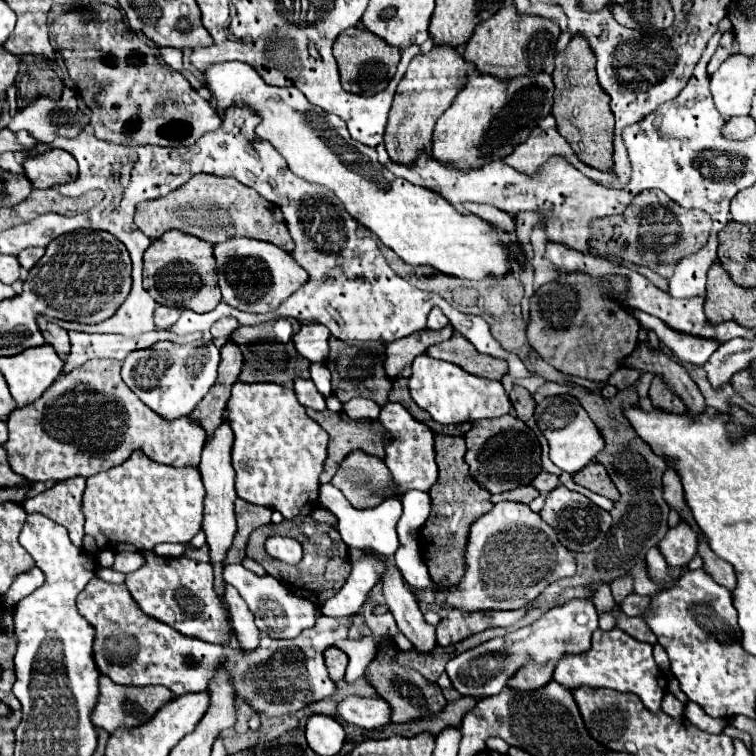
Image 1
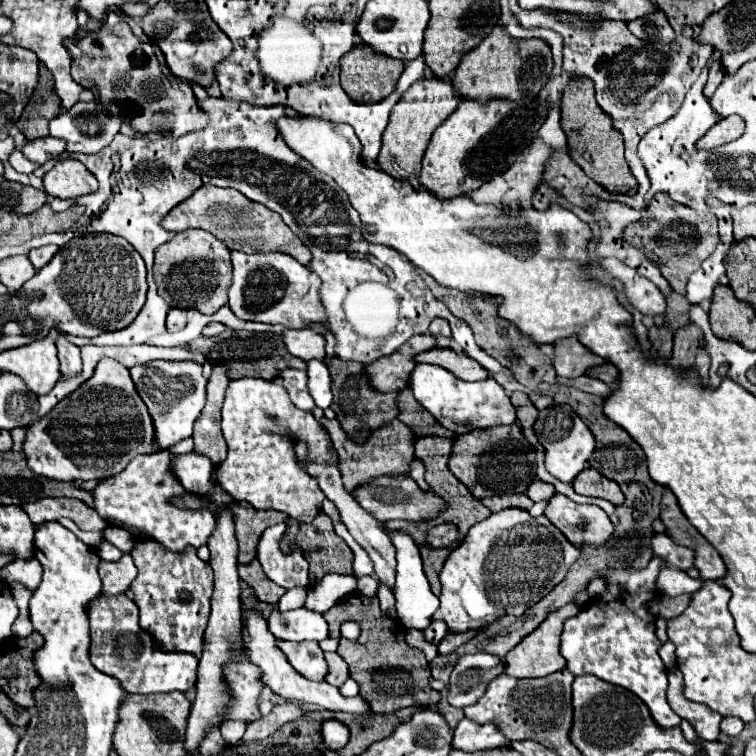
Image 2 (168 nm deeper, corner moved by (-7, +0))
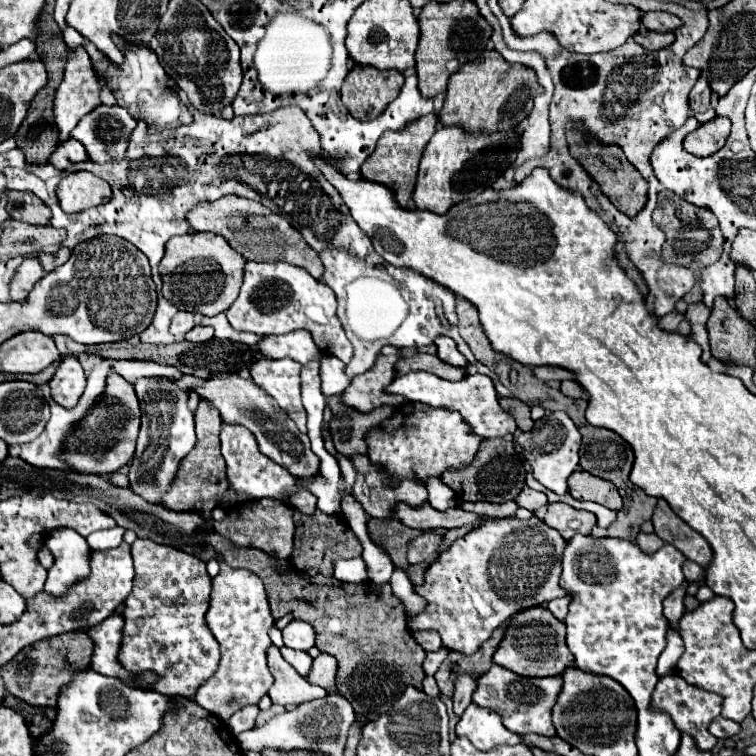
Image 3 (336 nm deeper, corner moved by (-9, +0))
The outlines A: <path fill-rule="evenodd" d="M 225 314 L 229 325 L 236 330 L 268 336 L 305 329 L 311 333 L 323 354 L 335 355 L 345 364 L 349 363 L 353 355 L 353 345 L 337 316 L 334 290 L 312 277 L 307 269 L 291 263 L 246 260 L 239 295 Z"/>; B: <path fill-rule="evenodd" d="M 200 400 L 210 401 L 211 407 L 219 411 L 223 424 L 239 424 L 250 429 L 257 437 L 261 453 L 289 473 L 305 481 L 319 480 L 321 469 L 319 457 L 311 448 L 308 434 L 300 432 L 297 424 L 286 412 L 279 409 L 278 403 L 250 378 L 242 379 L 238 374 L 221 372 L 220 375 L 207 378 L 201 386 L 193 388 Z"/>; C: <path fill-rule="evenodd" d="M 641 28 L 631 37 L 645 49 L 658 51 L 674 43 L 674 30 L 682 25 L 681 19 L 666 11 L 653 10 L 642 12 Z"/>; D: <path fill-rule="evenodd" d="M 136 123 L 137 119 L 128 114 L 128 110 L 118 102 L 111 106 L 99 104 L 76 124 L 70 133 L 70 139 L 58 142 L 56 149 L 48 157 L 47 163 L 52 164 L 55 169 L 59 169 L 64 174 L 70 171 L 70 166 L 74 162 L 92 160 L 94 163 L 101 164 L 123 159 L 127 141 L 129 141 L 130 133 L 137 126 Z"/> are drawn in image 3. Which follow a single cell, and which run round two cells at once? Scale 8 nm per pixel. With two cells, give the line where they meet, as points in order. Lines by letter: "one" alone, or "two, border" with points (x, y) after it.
A: one
B: one
C: two, border (641, 28), (645, 27), (655, 31), (672, 32)
D: two, border (71, 138), (73, 137), (81, 144), (89, 159)

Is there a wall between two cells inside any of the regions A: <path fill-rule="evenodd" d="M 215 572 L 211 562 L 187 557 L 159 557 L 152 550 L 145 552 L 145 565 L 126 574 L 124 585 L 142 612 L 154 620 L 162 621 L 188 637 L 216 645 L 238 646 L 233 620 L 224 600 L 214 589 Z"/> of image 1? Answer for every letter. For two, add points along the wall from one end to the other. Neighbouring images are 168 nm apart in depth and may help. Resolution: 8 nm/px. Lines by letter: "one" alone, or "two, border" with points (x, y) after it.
A: one

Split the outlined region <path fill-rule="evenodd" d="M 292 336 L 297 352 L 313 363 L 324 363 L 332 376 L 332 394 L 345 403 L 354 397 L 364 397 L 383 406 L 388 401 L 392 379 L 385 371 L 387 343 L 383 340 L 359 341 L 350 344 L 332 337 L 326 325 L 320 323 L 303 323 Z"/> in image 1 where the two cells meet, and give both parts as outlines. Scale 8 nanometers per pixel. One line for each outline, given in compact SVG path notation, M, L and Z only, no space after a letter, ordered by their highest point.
M303 323L292 336L297 352L313 363L324 363L329 358L329 339L332 336L326 325L320 323Z
M331 336L329 358L326 358L324 364L332 376L332 394L343 403L354 397L364 397L379 406L385 405L392 388L392 379L387 376L385 371L387 345L383 340L359 341L350 344Z

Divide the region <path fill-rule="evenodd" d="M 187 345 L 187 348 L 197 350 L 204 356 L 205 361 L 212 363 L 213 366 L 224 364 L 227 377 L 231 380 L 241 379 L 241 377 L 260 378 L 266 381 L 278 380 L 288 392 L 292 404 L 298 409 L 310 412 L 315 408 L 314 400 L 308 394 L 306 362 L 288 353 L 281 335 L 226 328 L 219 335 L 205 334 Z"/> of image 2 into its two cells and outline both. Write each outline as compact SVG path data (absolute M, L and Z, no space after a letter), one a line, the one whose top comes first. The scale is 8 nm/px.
M226 328L219 335L209 336L205 334L187 345L187 348L197 350L204 356L205 361L212 363L213 366L224 364L227 377L231 380L253 377L273 381L277 380L277 376L286 368L306 370L307 366L305 361L301 361L288 353L281 335L272 335L272 333L252 333L248 330Z
M286 368L277 376L292 404L298 409L312 411L315 408L314 400L308 394L307 374L303 369Z

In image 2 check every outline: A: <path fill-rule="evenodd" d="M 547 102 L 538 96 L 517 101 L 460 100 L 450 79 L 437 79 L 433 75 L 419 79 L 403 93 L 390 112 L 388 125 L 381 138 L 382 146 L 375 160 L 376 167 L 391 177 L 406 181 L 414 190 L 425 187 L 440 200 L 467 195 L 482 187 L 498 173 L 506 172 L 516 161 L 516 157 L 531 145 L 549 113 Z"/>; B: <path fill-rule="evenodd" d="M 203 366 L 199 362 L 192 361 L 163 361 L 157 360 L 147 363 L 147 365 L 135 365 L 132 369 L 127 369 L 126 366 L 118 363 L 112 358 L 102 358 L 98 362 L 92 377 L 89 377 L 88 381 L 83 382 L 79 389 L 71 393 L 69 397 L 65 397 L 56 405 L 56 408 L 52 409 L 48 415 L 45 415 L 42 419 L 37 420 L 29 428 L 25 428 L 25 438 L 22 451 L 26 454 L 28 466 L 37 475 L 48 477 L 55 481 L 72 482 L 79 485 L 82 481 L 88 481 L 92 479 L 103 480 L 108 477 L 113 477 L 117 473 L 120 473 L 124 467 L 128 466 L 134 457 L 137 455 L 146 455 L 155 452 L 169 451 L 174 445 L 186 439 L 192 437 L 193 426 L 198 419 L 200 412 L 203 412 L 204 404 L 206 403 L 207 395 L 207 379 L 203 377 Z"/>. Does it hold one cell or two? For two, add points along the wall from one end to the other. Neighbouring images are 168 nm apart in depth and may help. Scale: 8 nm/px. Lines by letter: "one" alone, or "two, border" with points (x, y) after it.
A: two, border (461, 100), (429, 138), (420, 163), (418, 181), (421, 185)
B: two, border (129, 370), (134, 388), (144, 403), (151, 419), (154, 430), (152, 448), (155, 451)

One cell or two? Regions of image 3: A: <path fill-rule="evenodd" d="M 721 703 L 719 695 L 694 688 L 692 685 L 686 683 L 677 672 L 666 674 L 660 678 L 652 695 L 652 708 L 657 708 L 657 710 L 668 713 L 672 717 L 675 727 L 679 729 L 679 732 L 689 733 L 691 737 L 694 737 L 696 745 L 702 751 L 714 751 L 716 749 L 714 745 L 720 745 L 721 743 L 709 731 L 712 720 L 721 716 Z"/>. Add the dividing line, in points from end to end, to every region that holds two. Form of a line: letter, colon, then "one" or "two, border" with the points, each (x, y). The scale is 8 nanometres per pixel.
A: one

